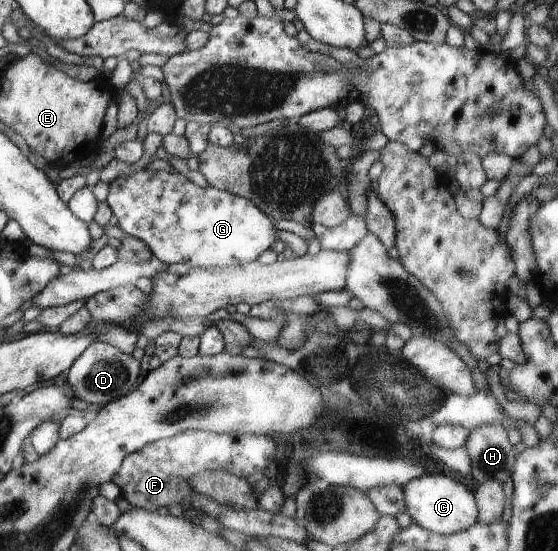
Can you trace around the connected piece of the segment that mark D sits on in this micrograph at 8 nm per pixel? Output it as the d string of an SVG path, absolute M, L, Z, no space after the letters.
M94 341L67 370L67 384L73 384L73 394L77 399L99 406L109 405L109 402L116 401L119 396L125 397L135 388L141 374L139 368L139 362L131 354L124 354L111 344Z

